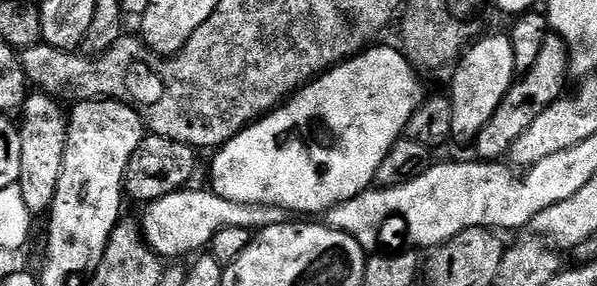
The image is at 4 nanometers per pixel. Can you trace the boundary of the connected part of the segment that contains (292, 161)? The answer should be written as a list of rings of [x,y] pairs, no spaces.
[[[367,48],[365,51],[325,70],[321,75],[315,76],[313,80],[302,86],[297,93],[293,94],[285,103],[277,109],[265,114],[261,119],[241,129],[231,141],[226,142],[213,154],[214,162],[210,165],[210,181],[212,191],[232,203],[240,205],[264,205],[271,209],[280,209],[287,214],[290,213],[319,213],[325,214],[337,205],[343,205],[348,199],[367,192],[375,184],[374,176],[384,163],[388,151],[399,141],[406,132],[406,125],[412,119],[412,115],[421,107],[424,100],[422,93],[422,81],[419,70],[415,69],[401,48],[374,49]]]

